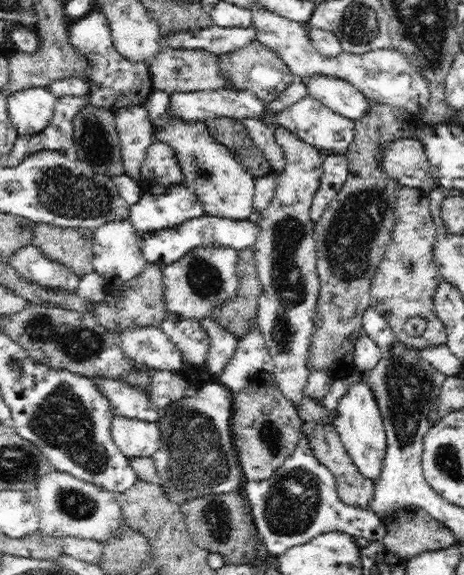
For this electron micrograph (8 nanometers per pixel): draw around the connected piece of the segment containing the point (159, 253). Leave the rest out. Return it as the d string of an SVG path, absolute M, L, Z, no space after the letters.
M205 215L191 219L177 227L166 230L150 231L142 240L142 255L148 263L157 263L162 266L177 262L182 255L188 254L195 247L206 247L208 244L221 244L224 247L233 247L236 251L253 248L255 239L258 238L259 229L256 223L245 220L231 220L221 217Z

